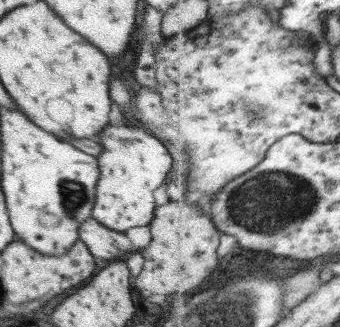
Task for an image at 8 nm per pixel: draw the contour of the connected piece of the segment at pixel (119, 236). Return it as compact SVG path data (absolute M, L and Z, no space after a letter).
M93 217L85 219L79 229L79 240L81 240L89 253L95 258L105 259L105 261L116 261L117 259L126 259L128 254L136 251L135 246L131 244L125 234L111 231L103 225L99 225Z

